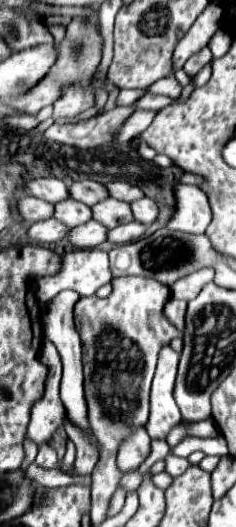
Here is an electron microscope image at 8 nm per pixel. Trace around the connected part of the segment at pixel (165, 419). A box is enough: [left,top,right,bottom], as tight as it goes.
[146,346,182,440]

